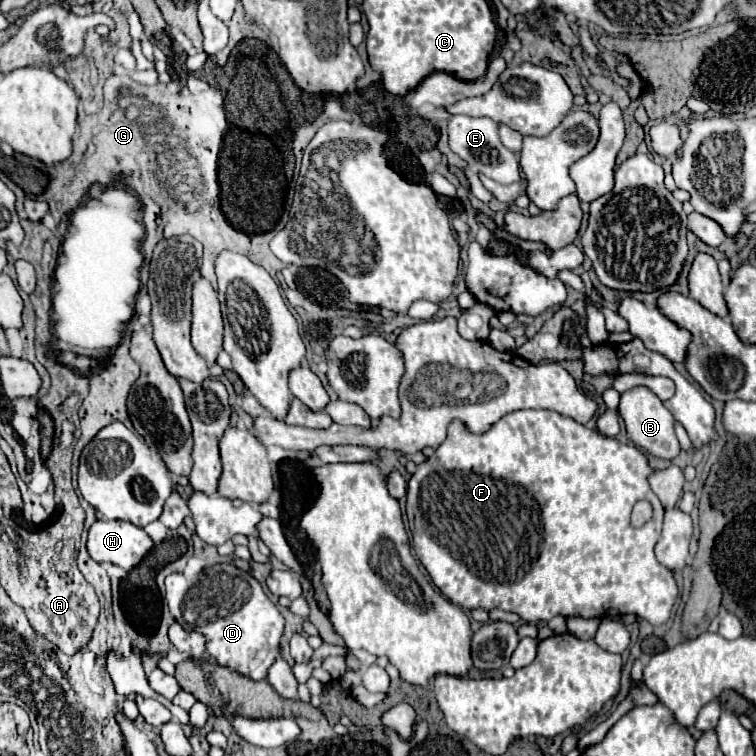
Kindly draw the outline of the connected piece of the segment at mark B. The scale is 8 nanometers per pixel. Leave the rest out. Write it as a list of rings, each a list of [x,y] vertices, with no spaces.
[[[635,386],[623,392],[621,402],[619,402],[619,414],[625,420],[627,436],[635,446],[643,448],[651,456],[665,458],[665,460],[673,460],[679,454],[681,448],[679,448],[679,442],[673,430],[673,416],[665,408],[665,404],[647,386]]]

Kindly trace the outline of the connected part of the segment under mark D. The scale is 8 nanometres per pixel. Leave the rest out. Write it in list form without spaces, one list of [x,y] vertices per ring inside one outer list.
[[[217,564],[201,574],[195,574],[191,578],[175,572],[165,578],[165,588],[167,588],[167,602],[169,602],[169,612],[173,618],[187,630],[201,632],[207,640],[207,654],[215,658],[217,664],[235,670],[243,676],[249,676],[253,680],[263,680],[269,664],[279,654],[279,642],[283,636],[283,616],[277,610],[277,606],[265,596],[261,584],[249,574],[239,570],[233,564]]]

